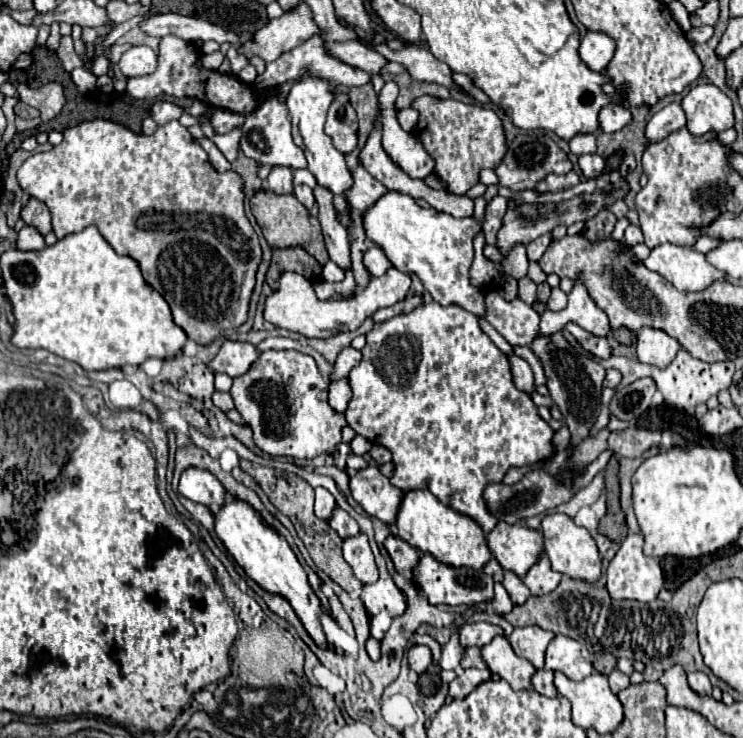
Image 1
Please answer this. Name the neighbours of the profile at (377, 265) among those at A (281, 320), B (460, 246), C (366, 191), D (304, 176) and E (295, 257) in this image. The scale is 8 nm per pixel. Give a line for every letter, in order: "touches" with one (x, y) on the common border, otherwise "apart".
A: touches (382, 274)
B: touches (384, 253)
C: apart
D: apart
E: apart

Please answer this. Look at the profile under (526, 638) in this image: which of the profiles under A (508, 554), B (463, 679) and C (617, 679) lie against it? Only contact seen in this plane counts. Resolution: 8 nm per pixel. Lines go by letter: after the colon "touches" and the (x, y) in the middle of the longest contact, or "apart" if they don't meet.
A: apart
B: apart
C: apart

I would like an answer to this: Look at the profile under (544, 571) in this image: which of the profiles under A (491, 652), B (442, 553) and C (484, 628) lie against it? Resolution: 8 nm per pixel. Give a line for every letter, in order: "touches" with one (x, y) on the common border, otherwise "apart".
A: apart
B: apart
C: apart

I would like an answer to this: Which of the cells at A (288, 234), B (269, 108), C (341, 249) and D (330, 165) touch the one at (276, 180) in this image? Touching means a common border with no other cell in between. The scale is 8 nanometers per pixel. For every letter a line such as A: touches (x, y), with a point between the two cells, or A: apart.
A: touches (276, 193)
B: touches (283, 165)
C: apart
D: apart

